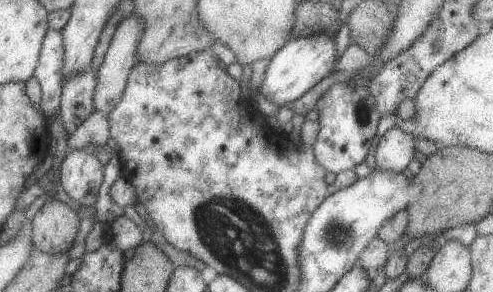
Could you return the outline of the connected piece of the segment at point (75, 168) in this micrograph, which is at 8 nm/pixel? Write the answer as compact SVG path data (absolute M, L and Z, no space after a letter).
M84 149L69 152L60 167L60 182L67 195L80 205L94 208L104 181L104 166Z

